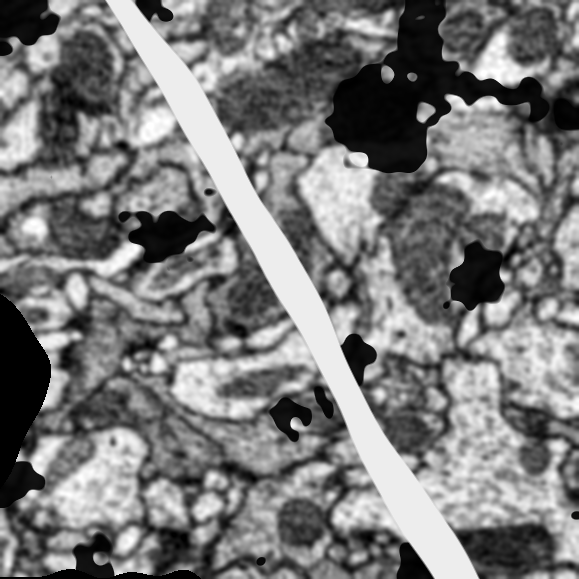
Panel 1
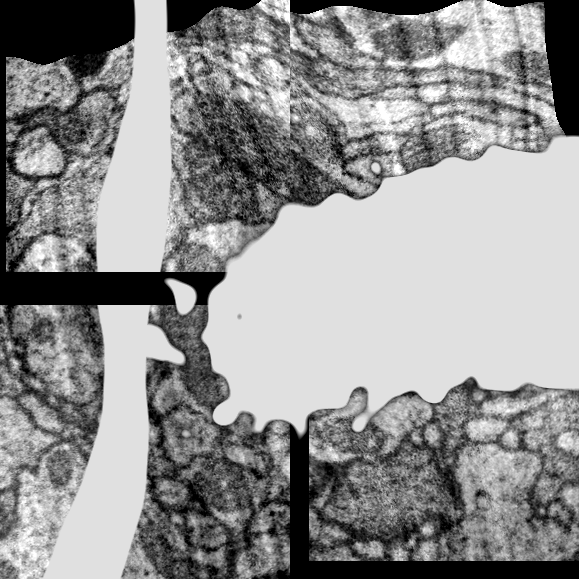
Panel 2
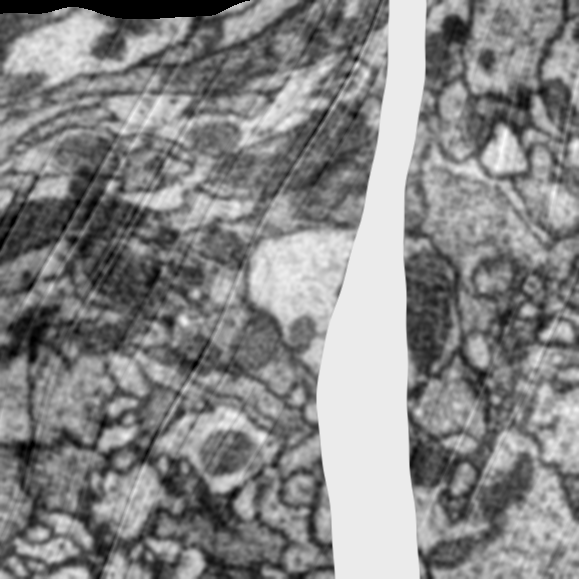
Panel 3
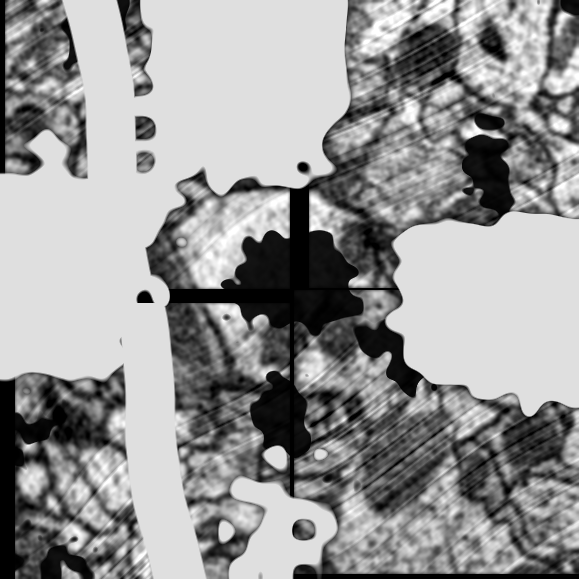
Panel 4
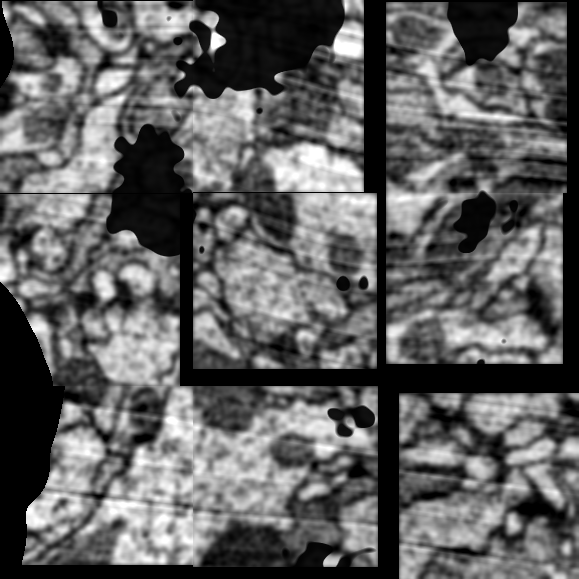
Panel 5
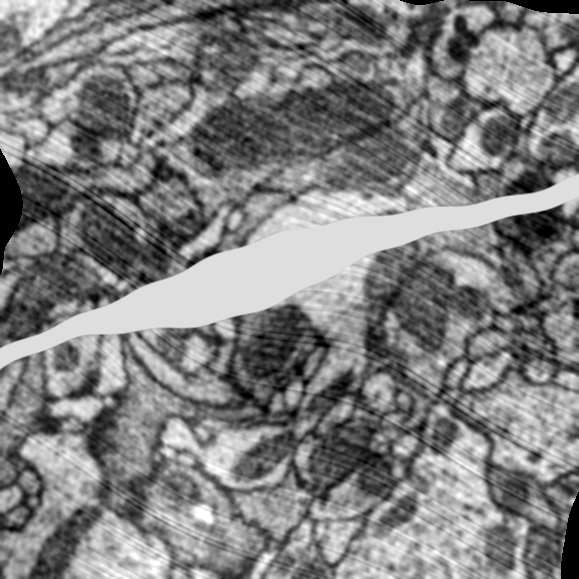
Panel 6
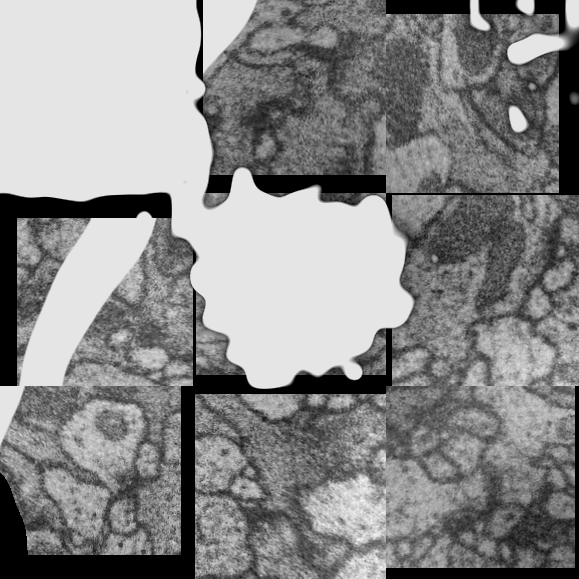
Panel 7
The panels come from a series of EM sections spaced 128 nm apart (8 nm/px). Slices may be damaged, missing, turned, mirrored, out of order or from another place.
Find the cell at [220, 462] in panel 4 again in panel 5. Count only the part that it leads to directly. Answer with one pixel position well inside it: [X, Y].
[407, 408]

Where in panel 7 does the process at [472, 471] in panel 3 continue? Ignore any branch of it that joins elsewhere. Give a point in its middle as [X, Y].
[476, 381]

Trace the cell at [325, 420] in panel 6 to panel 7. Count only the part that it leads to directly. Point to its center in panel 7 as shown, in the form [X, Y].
[476, 261]

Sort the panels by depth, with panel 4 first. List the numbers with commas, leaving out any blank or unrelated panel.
4, 5, 3, 2, 6, 1, 7

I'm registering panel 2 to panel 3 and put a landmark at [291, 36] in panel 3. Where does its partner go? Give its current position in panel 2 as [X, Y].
[246, 16]

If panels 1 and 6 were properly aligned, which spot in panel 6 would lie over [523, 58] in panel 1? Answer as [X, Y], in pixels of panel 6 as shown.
[490, 145]

